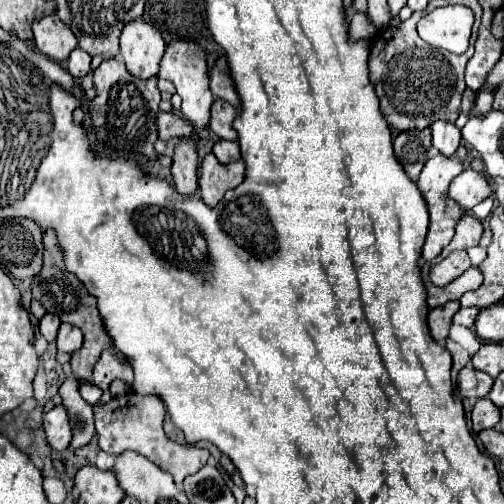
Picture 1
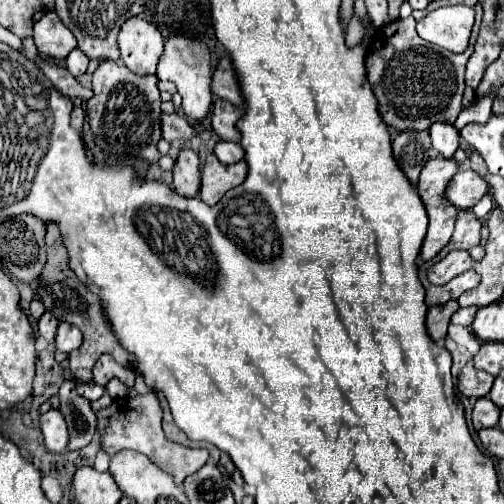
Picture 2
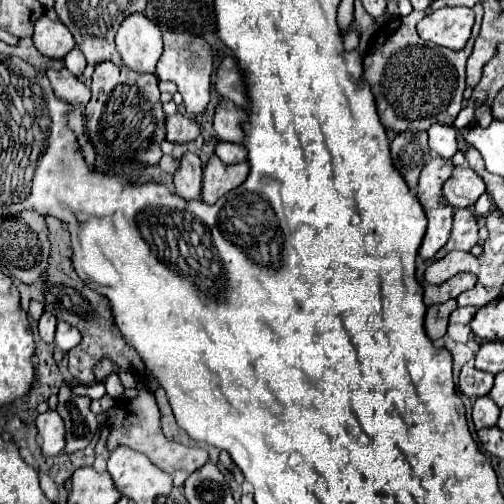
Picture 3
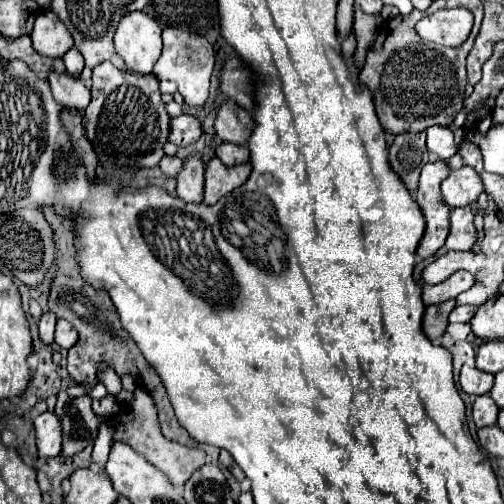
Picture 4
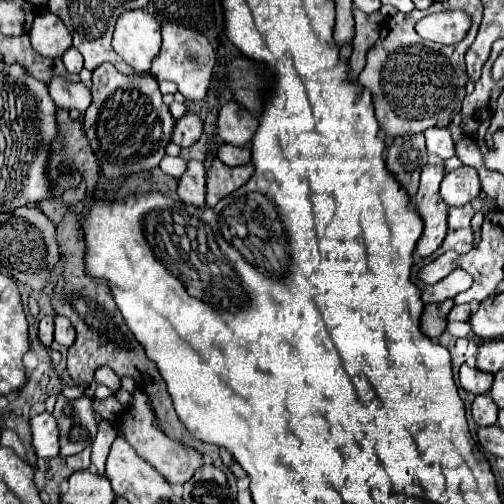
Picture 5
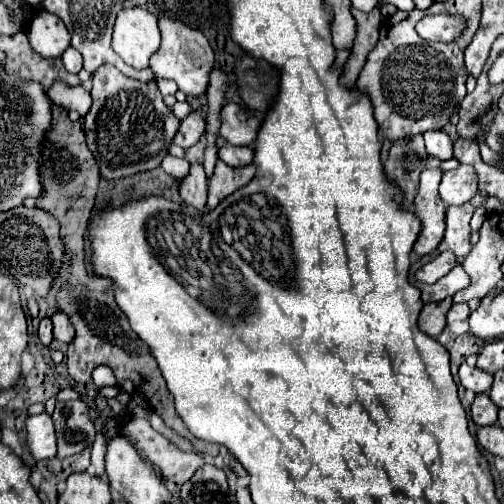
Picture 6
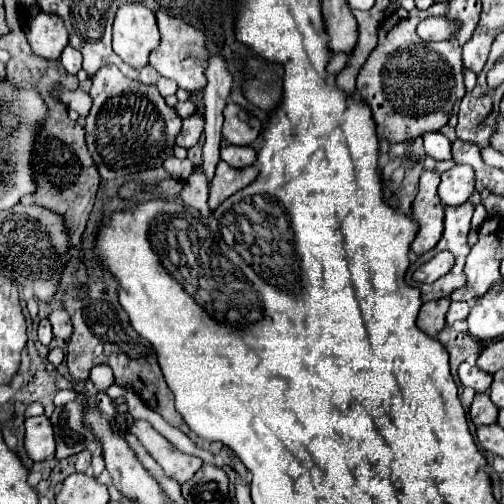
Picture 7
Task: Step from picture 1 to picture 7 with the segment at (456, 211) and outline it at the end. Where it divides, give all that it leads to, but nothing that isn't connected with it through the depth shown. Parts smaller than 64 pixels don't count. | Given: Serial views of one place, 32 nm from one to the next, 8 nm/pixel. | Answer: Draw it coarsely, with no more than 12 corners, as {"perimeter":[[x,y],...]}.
{"perimeter":[[432,170],[420,176],[412,204],[418,224],[412,252],[436,246],[444,230],[444,204]]}

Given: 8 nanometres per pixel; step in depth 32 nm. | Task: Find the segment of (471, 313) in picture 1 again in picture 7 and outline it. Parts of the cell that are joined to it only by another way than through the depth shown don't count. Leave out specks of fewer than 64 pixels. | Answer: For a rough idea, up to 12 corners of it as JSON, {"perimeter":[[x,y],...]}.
{"perimeter":[[452,302],[448,310],[448,324],[466,318],[468,302]]}

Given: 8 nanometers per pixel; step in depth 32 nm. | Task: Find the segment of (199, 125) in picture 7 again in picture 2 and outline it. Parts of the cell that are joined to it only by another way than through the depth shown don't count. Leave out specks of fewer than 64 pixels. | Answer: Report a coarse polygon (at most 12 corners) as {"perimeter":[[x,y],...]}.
{"perimeter":[[162,114],[164,140],[192,140],[196,126],[182,114]]}

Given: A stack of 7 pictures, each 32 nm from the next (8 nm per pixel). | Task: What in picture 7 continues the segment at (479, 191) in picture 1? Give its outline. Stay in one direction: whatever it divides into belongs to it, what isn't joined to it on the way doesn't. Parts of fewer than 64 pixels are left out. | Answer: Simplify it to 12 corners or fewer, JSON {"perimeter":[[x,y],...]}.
{"perimeter":[[454,166],[440,176],[438,196],[458,206],[474,192],[474,170]]}

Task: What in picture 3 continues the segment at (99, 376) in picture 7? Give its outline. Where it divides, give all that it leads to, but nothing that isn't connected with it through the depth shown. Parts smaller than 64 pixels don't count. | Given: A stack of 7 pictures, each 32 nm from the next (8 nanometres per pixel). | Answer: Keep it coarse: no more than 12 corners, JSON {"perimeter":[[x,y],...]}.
{"perimeter":[[118,374],[104,380],[106,392],[114,398],[124,392]]}

